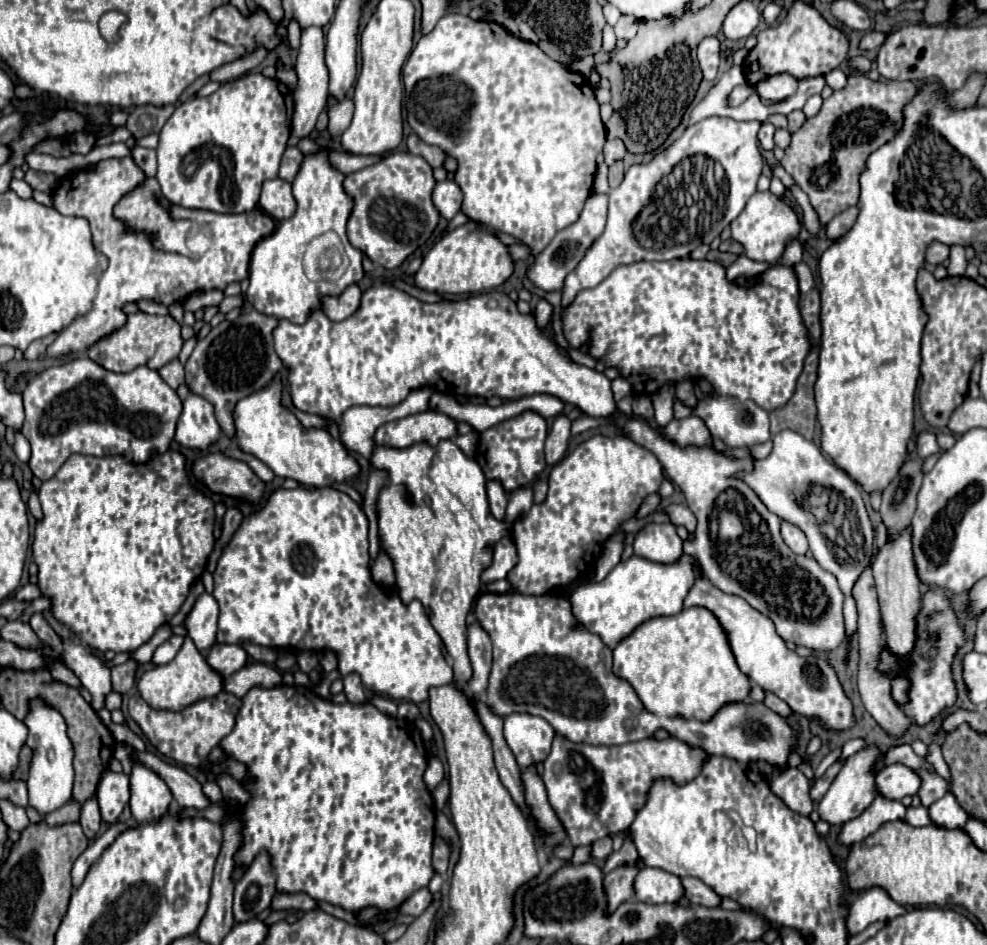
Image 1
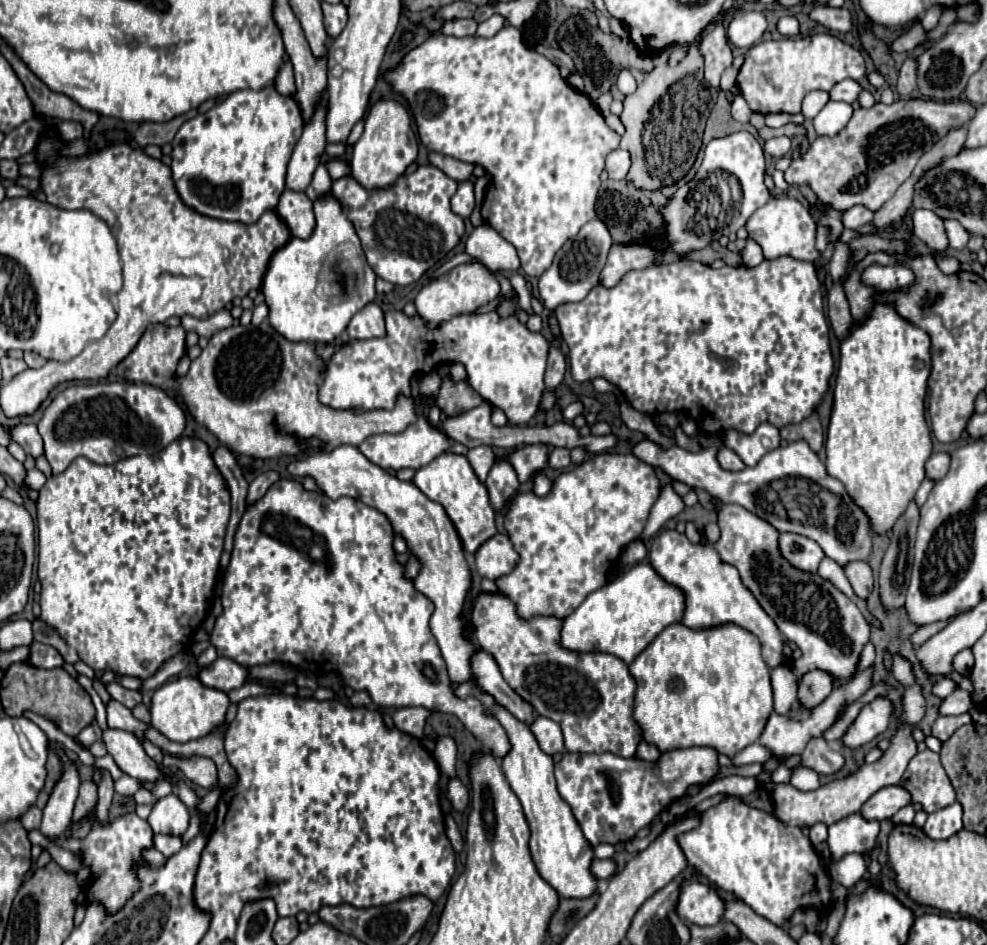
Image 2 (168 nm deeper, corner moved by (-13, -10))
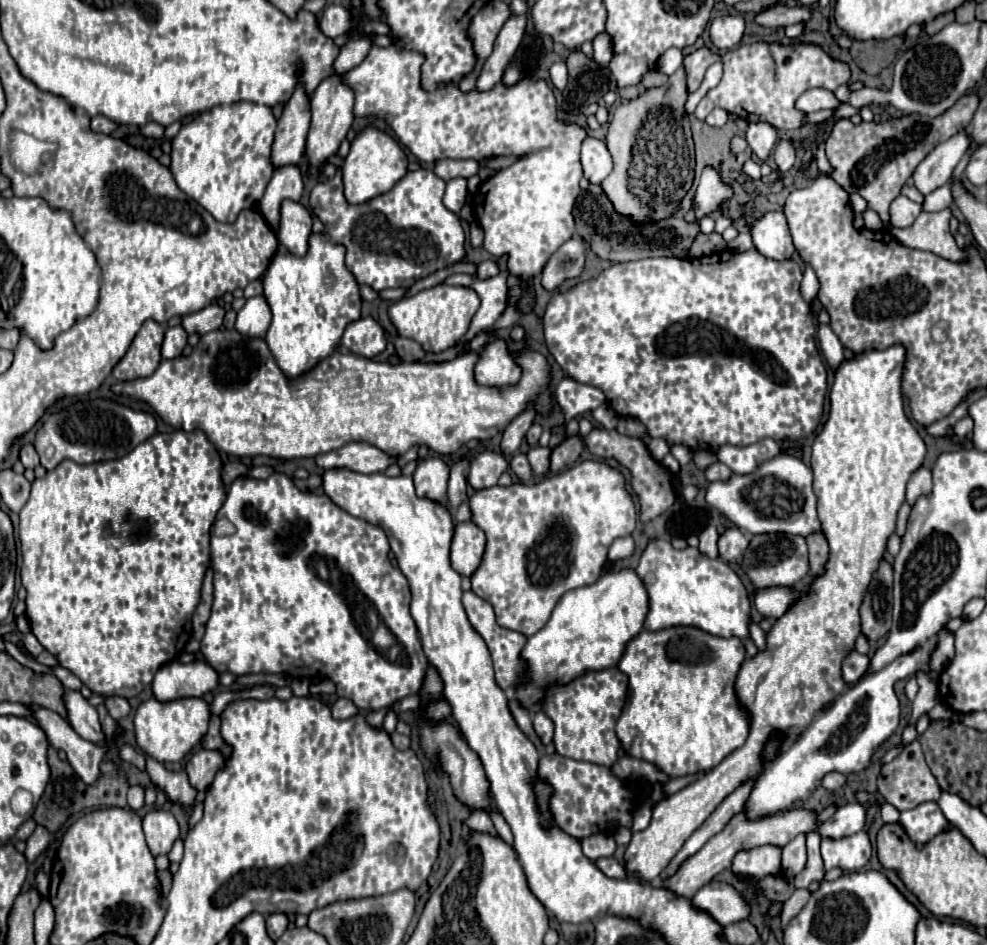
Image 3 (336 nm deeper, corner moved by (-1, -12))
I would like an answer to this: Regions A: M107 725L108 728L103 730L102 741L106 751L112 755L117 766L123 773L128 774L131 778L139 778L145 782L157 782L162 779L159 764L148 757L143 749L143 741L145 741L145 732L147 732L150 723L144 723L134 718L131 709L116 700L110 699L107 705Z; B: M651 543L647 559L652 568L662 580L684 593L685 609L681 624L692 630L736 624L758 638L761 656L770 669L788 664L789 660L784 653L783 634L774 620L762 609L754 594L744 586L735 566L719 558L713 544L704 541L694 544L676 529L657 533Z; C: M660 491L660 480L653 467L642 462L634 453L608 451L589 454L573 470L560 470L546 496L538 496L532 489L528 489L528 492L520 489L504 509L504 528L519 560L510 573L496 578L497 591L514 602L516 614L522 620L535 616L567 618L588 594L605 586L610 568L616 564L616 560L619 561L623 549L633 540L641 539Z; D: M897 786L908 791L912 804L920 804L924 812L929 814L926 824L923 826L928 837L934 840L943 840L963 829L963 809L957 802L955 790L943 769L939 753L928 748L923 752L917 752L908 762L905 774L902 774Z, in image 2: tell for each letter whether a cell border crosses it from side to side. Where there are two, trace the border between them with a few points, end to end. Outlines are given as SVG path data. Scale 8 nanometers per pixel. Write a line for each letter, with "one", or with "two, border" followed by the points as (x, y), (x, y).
A: two, border (108, 727), (129, 731), (142, 743)
B: one
C: one
D: two, border (956, 802), (954, 801), (937, 809), (929, 815)

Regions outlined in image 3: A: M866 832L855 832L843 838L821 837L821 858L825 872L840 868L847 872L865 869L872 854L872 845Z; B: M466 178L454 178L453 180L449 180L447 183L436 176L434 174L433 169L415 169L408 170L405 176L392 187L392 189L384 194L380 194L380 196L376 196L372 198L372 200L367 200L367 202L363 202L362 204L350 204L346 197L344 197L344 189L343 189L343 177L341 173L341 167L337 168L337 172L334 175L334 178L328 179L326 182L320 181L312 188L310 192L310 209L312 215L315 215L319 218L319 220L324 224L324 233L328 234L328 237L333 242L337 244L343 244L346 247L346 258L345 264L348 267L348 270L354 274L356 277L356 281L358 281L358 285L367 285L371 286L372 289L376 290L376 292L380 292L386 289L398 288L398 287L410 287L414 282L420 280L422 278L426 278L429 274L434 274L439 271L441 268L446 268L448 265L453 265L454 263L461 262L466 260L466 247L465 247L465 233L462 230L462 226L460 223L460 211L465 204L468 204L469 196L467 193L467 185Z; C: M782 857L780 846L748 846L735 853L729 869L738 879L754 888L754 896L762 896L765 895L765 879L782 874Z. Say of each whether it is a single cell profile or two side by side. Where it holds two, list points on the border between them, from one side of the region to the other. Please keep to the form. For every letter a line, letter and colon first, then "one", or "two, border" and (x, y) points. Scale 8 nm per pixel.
A: one
B: two, border (447, 183), (444, 188), (442, 202), (458, 215)
C: one

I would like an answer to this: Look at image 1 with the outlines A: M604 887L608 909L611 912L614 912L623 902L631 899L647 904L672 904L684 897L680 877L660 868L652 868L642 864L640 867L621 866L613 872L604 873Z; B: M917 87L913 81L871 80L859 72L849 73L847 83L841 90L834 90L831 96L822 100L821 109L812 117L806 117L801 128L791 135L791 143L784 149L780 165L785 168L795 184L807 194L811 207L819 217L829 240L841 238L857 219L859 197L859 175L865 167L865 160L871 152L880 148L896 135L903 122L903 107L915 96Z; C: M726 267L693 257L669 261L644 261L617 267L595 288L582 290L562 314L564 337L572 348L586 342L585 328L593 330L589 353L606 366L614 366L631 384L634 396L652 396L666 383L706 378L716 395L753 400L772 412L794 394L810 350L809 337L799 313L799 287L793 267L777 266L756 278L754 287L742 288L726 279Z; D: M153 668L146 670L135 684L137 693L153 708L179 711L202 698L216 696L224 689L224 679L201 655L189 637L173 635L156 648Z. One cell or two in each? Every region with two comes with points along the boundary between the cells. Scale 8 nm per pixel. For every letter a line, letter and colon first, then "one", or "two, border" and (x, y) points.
A: two, border (638, 867), (632, 879), (634, 898)
B: two, border (856, 205), (838, 213), (825, 227)
C: one
D: two, border (183, 638), (181, 646), (172, 659), (166, 663), (153, 665)

